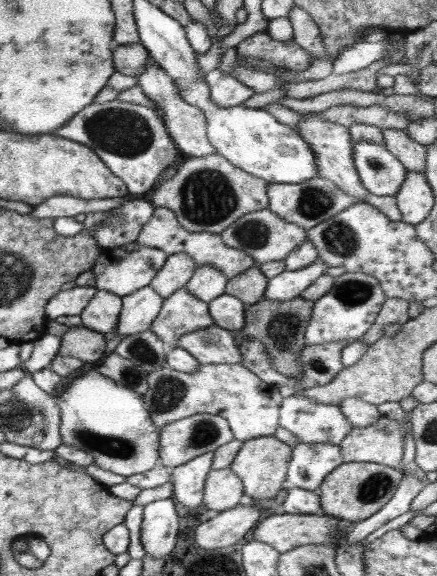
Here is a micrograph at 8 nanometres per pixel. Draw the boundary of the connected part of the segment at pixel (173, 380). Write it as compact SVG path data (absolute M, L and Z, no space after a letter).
M203 363L193 373L183 373L166 365L148 372L148 390L142 395L155 428L167 426L176 419L197 413L211 413L224 417L235 439L247 441L261 436L273 436L279 426L280 386L261 381L257 375L236 364Z

